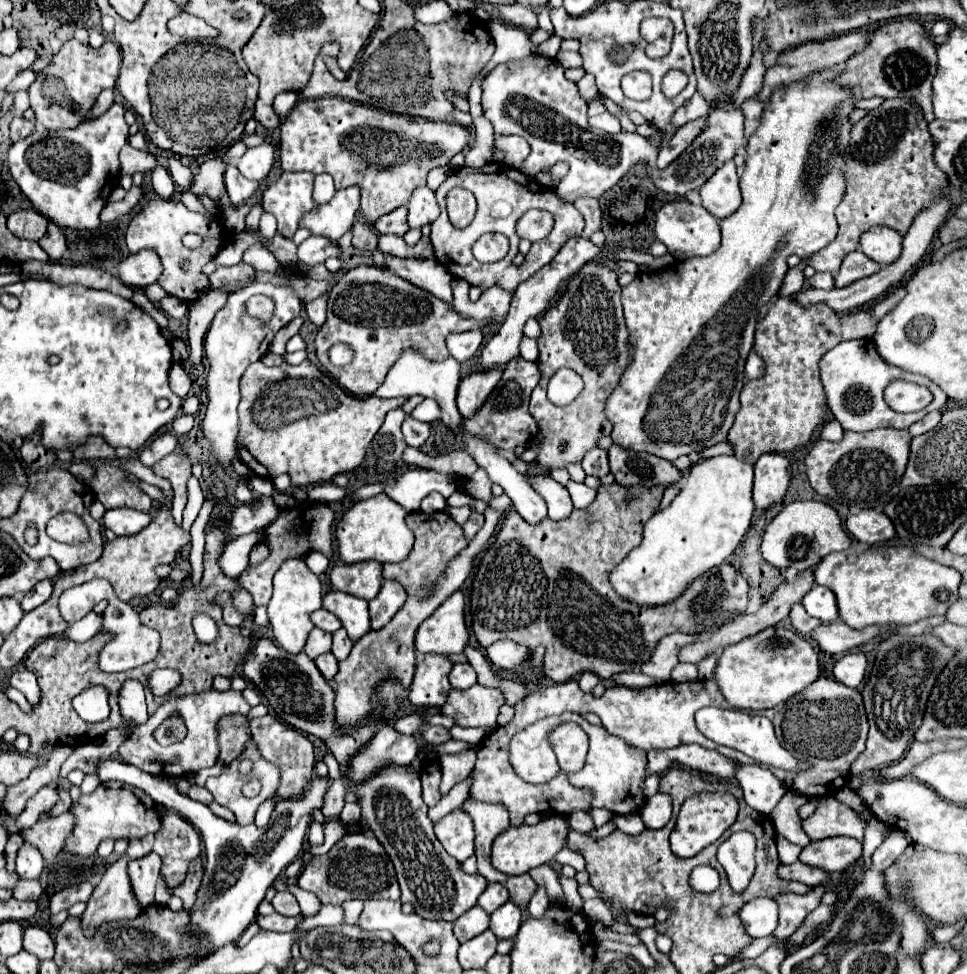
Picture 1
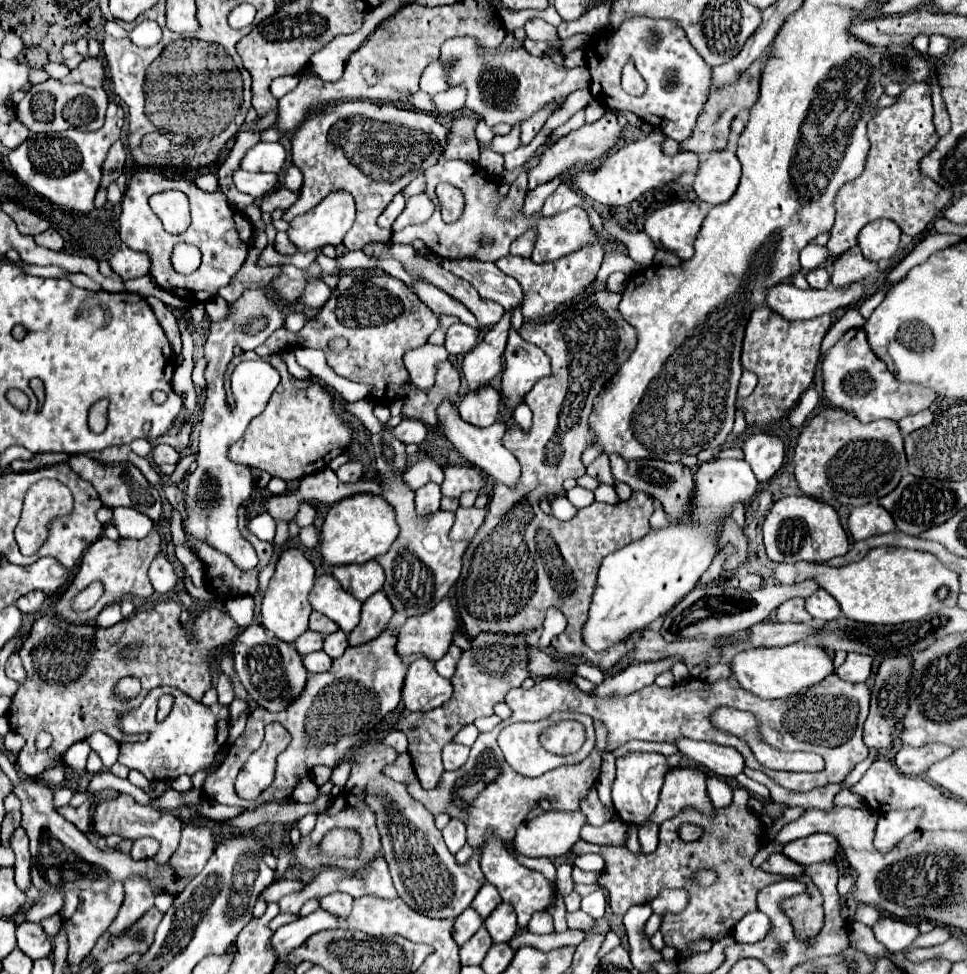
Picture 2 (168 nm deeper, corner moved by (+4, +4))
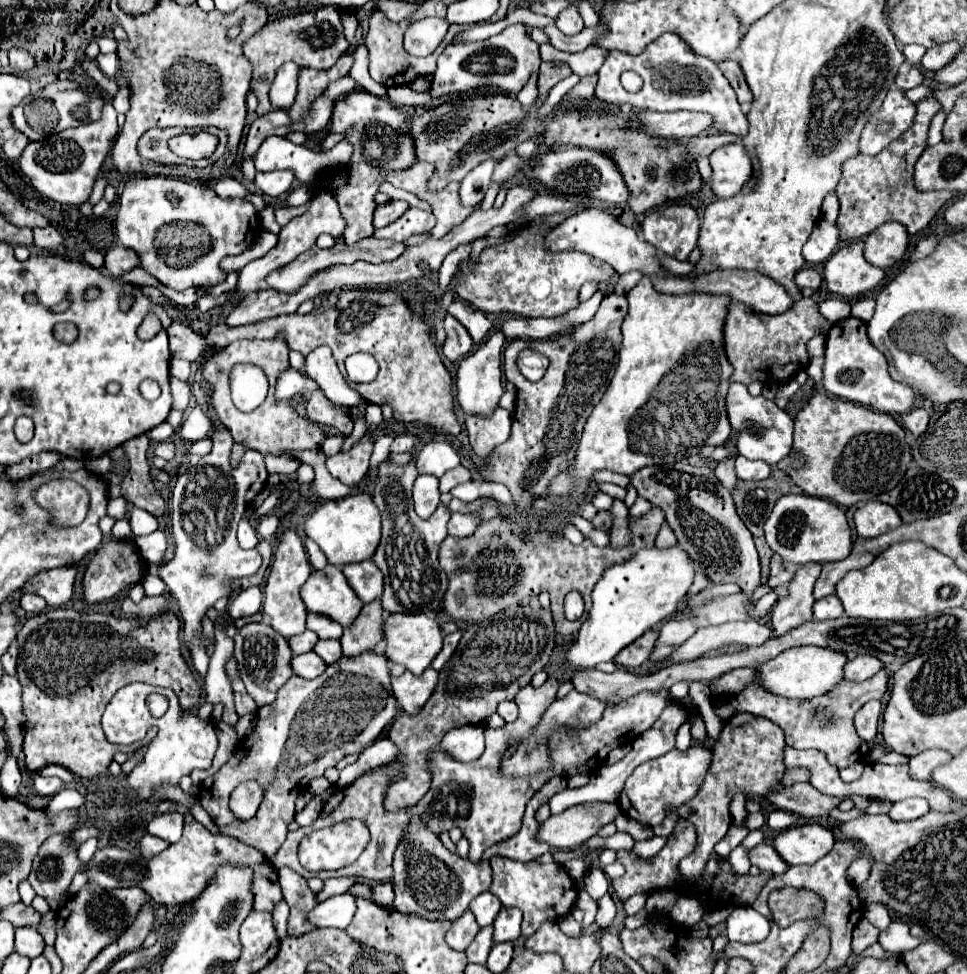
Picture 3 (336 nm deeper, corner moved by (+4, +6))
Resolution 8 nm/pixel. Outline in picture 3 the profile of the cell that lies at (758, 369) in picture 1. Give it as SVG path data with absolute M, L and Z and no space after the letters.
M730 384L726 394L726 412L730 426L738 432L736 448L738 454L748 460L764 460L768 464L776 464L786 458L792 450L792 416L786 410L772 408L772 402L766 398L752 398L744 384Z

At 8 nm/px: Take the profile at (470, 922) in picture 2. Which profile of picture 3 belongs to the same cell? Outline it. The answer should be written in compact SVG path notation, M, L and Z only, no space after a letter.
M468 910L468 914L464 914L464 918L458 918L456 922L452 922L452 928L446 934L446 942L454 950L466 950L468 944L478 934L478 930L480 930L480 926L478 926L474 914Z

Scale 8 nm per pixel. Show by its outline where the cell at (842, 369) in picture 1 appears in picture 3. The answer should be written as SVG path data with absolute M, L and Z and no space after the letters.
M852 316L832 324L832 328L826 334L822 384L824 384L824 390L832 396L852 400L880 412L898 412L898 414L906 412L912 408L916 398L912 388L900 382L894 382L890 378L884 354L866 336L866 324Z

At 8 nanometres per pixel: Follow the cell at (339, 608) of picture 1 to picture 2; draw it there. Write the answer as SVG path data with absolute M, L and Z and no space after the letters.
M328 574L316 580L310 592L310 604L314 610L334 620L346 634L350 634L360 622L362 604L352 594L348 594L336 578Z

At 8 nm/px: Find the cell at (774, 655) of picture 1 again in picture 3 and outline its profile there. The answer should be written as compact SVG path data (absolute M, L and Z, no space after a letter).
M798 646L792 650L786 650L778 654L776 658L768 660L766 664L760 666L760 682L762 686L776 694L776 696L786 696L786 698L816 698L826 692L830 692L842 678L844 678L844 664L846 664L846 654L828 650L828 648L814 648L814 646Z

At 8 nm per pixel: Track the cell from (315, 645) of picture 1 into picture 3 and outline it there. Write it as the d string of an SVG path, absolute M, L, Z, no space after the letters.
M306 630L306 632L298 634L298 636L288 638L288 644L290 644L290 648L292 648L294 654L310 652L310 650L316 646L316 642L318 642L318 636L316 636L312 630Z

